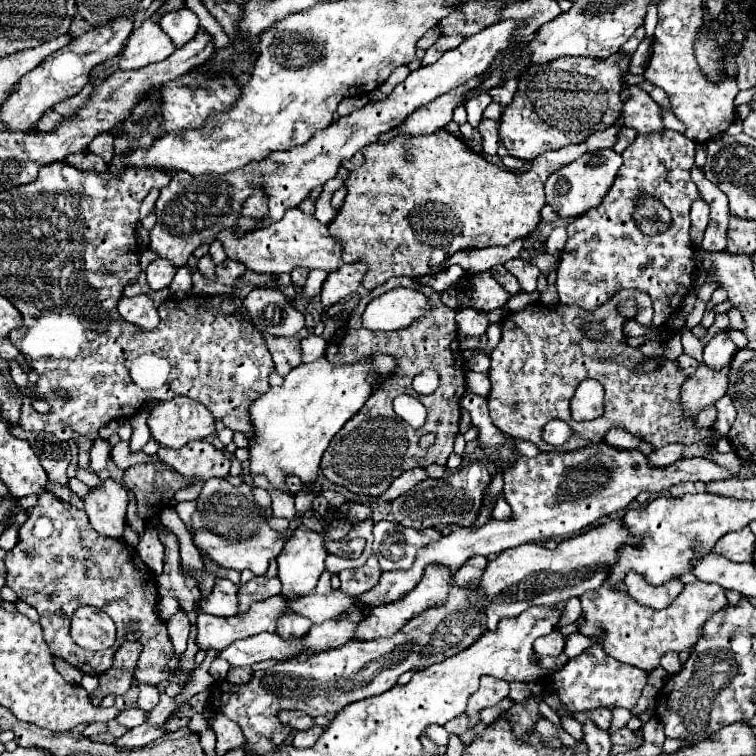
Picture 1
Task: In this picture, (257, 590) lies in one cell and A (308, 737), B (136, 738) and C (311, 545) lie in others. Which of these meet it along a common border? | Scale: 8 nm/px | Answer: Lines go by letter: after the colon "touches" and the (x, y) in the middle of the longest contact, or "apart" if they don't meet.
A: apart
B: apart
C: touches (281, 583)

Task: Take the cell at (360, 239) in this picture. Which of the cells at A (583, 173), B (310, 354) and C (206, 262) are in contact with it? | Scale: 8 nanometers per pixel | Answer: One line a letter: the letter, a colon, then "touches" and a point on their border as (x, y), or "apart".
A: touches (566, 164)
B: apart
C: apart

